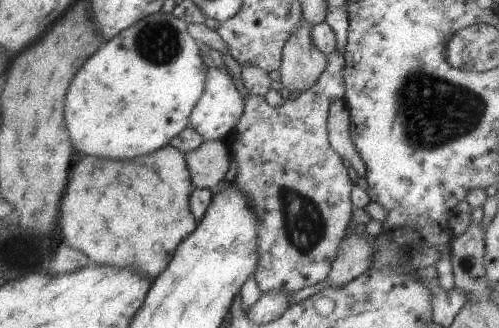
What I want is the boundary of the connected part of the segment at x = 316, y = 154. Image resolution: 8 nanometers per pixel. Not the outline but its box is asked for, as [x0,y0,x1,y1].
[229,47,353,294]

